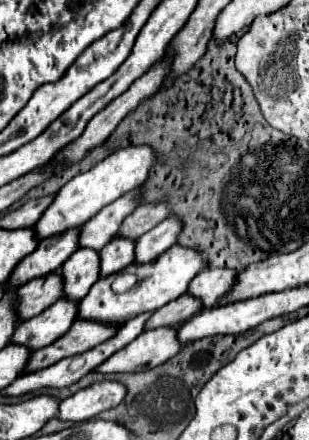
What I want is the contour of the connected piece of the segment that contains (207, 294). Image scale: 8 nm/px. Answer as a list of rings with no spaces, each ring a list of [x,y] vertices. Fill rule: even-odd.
[[[204,269],[190,281],[186,293],[202,301],[204,307],[212,307],[214,301],[218,301],[220,295],[232,287],[236,273],[238,271],[234,269]]]

